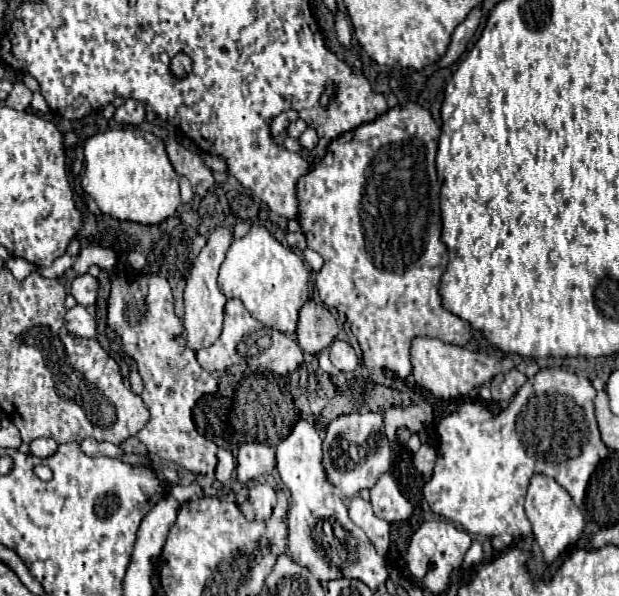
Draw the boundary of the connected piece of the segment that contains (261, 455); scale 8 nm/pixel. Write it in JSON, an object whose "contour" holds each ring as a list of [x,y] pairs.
{"contour":[[[245,443],[237,453],[237,479],[241,483],[275,469],[275,451],[263,443]]]}

